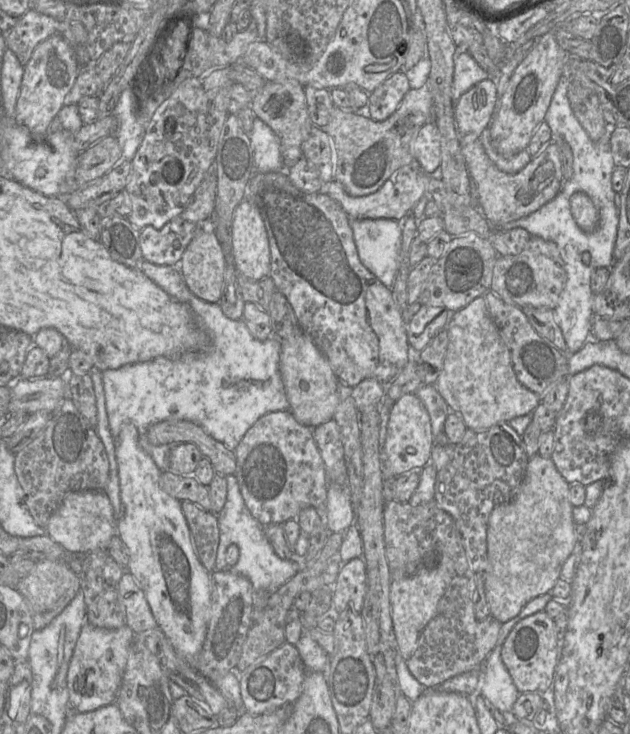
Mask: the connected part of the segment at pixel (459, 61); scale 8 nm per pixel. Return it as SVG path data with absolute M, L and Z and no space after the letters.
M459 50L454 59L454 73L452 82L453 108L455 102L463 93L482 80L488 79L489 74L484 71L466 50Z

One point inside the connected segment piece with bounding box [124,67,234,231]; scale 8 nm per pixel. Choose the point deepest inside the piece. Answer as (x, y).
(180, 145)

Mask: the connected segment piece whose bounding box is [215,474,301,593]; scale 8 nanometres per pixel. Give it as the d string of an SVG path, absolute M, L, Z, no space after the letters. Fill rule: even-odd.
M231 474L225 477L227 480L227 496L225 505L218 514L219 544L215 569L223 570L227 568L225 561L226 551L231 544L235 544L239 548L239 558L237 563L231 567L231 571L249 579L255 593L273 593L296 575L301 568L301 561L297 558L281 559L276 555L264 534L263 525L252 516L247 508L236 476Z

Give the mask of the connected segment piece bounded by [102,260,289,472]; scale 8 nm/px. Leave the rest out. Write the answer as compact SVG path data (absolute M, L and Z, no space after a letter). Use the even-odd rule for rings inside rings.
M144 260L140 270L171 297L190 306L198 324L209 335L210 345L201 351L186 352L174 357L159 356L146 362L102 371L106 412L112 437L114 440L118 437L123 424L134 424L138 430L140 446L161 472L170 470L169 455L174 445L152 445L147 431L151 425L167 419L197 423L228 450L234 451L248 429L260 417L269 412L288 410L289 402L279 369L281 340L275 335L263 341L254 338L242 318L230 319L223 313L219 302L207 302L193 294L178 266L158 265Z

